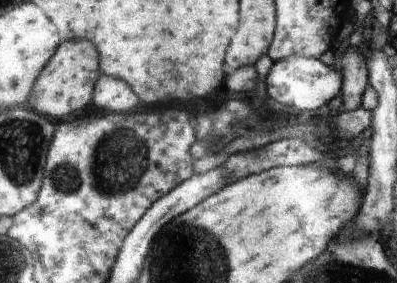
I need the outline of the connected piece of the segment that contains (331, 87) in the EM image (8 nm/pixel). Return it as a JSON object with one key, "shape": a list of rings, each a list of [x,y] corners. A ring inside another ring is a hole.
{"shape":[[[295,55],[288,60],[273,62],[265,80],[266,93],[281,105],[291,105],[297,110],[311,111],[324,106],[337,95],[340,95],[343,85],[343,76],[338,64],[328,66],[320,59]]]}

